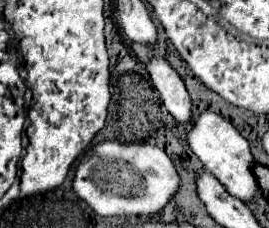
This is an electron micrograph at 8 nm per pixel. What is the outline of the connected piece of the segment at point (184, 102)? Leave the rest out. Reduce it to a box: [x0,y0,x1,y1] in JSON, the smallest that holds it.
[145,58,191,122]

